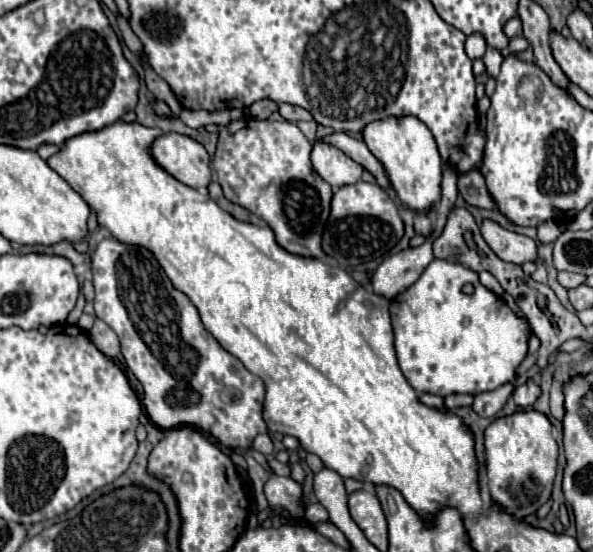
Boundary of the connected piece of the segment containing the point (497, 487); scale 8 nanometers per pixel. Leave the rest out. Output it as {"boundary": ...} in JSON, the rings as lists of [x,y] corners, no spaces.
{"boundary":[[[531,410],[531,412],[515,412],[511,416],[497,418],[485,430],[485,454],[487,454],[485,472],[487,472],[489,494],[495,502],[503,504],[505,510],[509,510],[509,514],[523,520],[529,514],[537,512],[537,508],[549,500],[555,470],[557,470],[557,442],[551,436],[551,422],[545,414]]]}

